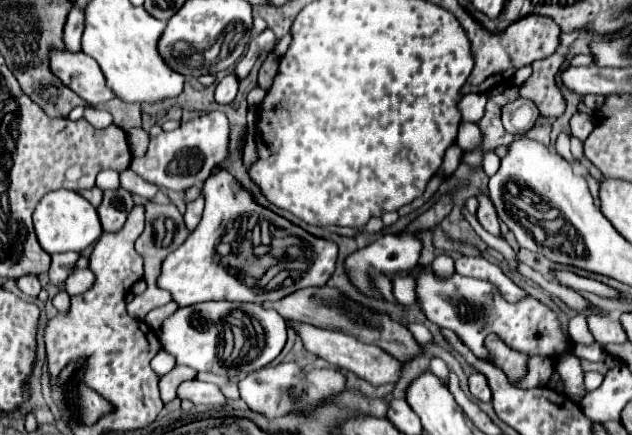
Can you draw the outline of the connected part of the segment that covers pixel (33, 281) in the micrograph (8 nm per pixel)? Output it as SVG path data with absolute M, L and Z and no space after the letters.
M25 275L23 279L17 279L17 285L23 293L27 293L31 297L37 297L41 291L41 283L39 283L37 275Z

